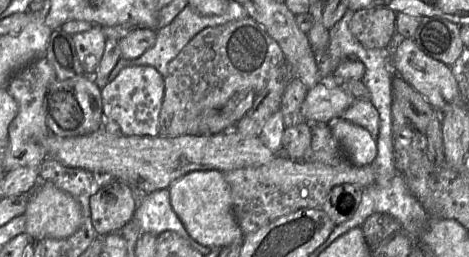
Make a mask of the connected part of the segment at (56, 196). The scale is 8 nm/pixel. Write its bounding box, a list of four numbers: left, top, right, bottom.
[25,183,82,241]

